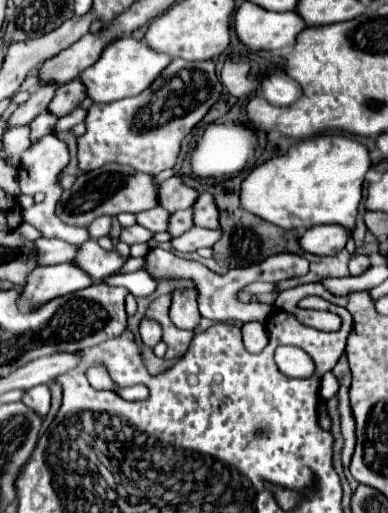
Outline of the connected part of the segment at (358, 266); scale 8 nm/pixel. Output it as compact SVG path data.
M353 255L349 261L349 271L351 275L361 275L365 269L369 269L371 259L367 255Z

